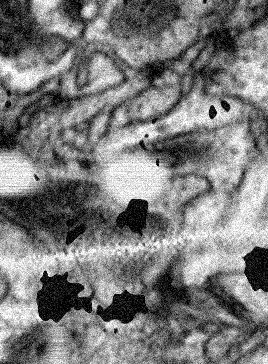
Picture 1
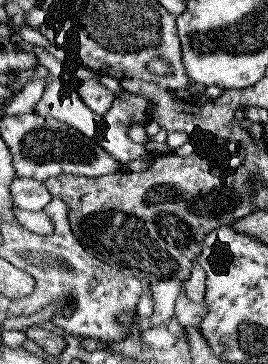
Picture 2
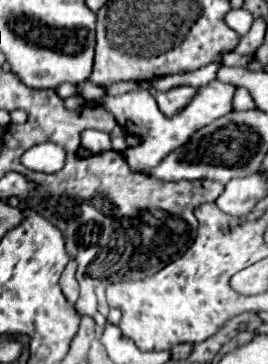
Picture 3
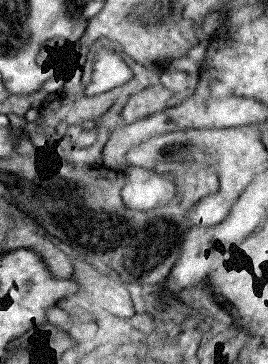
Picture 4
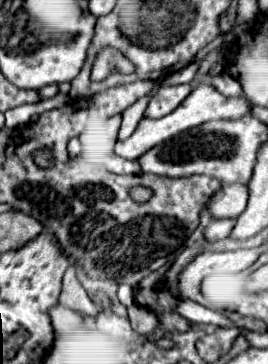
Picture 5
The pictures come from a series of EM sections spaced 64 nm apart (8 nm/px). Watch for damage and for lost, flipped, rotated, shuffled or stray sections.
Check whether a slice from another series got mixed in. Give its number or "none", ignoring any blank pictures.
none

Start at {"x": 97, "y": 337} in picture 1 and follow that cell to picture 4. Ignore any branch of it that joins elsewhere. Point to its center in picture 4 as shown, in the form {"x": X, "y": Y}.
{"x": 83, "y": 332}

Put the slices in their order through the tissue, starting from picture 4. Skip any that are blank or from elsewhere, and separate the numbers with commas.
4, 1, 5, 2, 3

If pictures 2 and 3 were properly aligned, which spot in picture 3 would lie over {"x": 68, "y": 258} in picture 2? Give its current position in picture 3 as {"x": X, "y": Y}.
{"x": 198, "y": 261}

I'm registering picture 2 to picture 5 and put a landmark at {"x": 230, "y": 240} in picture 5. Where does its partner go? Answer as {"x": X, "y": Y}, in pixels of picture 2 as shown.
{"x": 34, "y": 237}

